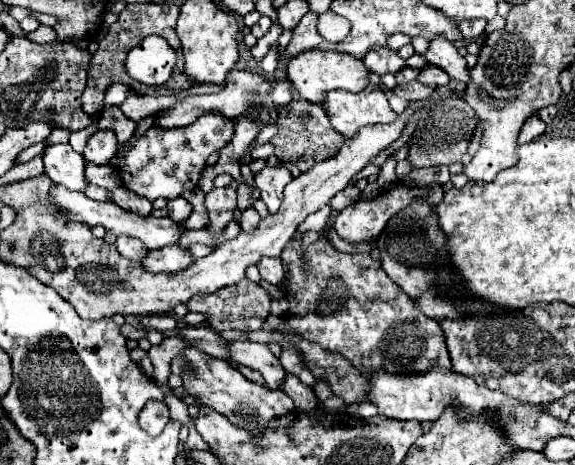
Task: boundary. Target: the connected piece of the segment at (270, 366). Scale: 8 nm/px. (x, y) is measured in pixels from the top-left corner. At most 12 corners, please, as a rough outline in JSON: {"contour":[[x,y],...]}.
{"contour":[[227,342],[227,360],[261,372],[277,390],[285,378],[267,344]]}

